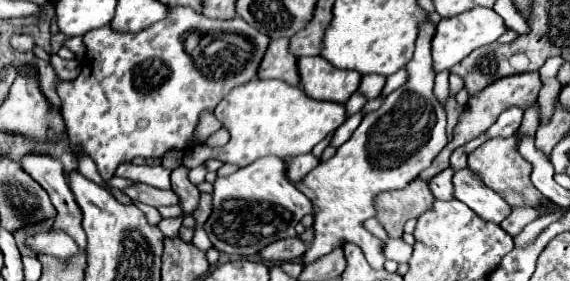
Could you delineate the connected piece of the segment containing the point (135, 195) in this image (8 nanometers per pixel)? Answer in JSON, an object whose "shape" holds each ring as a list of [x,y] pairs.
{"shape":[[[132,183],[126,189],[122,189],[122,193],[126,197],[130,197],[132,201],[140,201],[140,203],[146,203],[146,205],[152,205],[152,207],[176,205],[178,203],[178,197],[172,189],[164,191],[164,189],[156,189],[152,185],[144,185],[144,183]]]}

